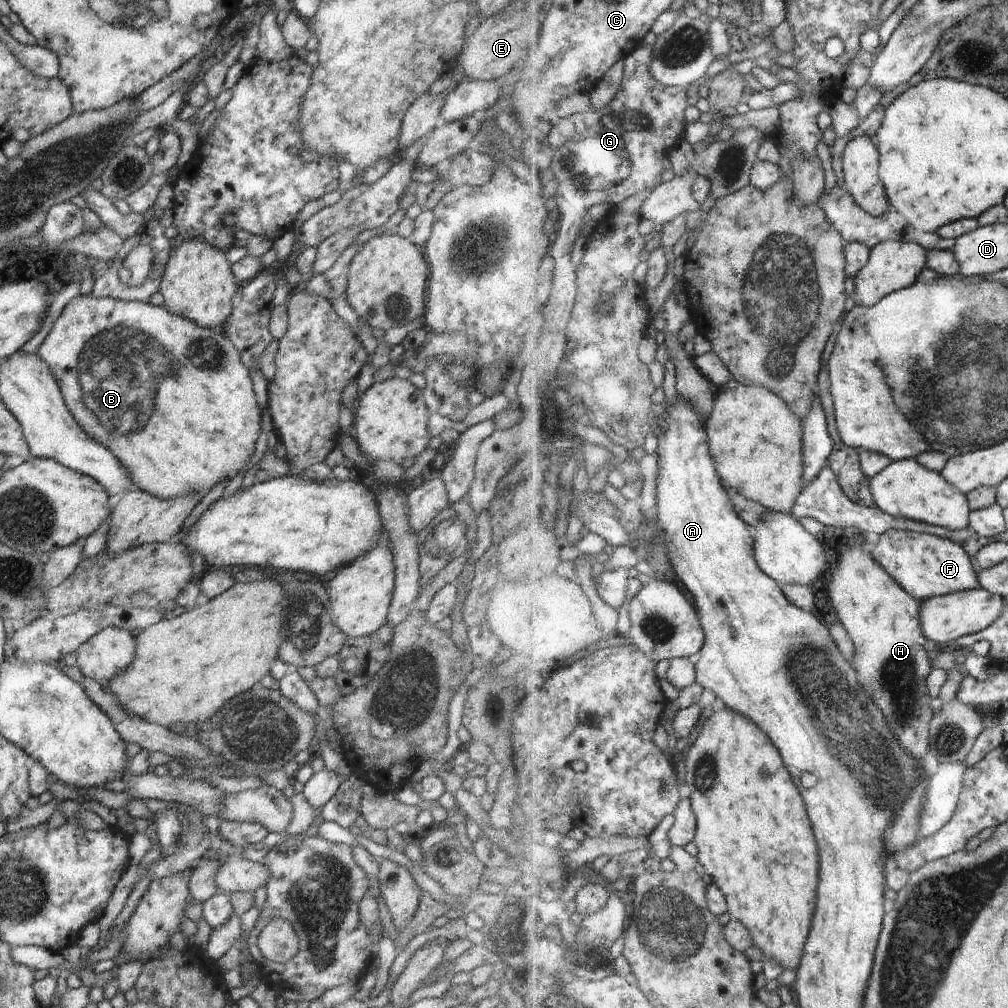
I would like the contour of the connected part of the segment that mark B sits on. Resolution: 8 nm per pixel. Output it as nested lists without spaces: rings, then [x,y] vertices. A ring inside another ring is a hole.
[[[91,293],[80,295],[73,306],[71,306],[71,303],[66,305],[36,354],[49,366],[50,372],[62,393],[63,401],[69,407],[72,416],[85,429],[92,440],[105,446],[125,466],[135,489],[140,489],[161,499],[173,499],[190,493],[197,493],[203,498],[216,484],[228,483],[234,476],[244,472],[248,460],[254,454],[256,440],[258,440],[261,429],[261,408],[258,407],[247,366],[242,362],[237,348],[222,333],[221,329],[198,326],[188,319],[172,315],[164,306],[155,306],[149,302],[140,301],[124,302],[112,297],[98,298]],[[166,354],[170,354],[174,358],[174,364],[178,366],[178,372],[174,376],[166,376],[166,374],[174,372],[174,364],[170,364],[170,356],[166,356]],[[158,376],[166,376],[166,382],[160,380],[160,384],[154,390],[158,390],[162,384],[166,384],[164,396],[162,396],[162,388],[158,392],[150,390],[150,384]]]

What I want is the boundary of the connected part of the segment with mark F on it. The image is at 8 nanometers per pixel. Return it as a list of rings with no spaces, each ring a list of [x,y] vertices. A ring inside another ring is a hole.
[[[892,529],[880,536],[871,553],[906,592],[922,602],[982,587],[979,572],[974,570],[971,554],[965,545],[938,535]]]

